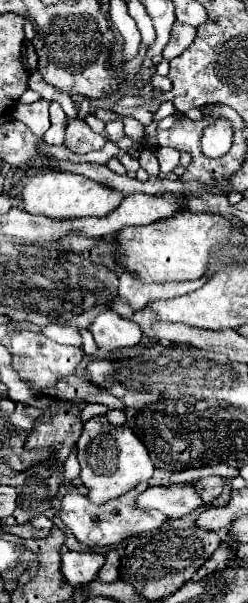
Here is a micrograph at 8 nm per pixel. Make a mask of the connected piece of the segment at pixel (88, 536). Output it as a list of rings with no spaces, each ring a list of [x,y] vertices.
[[[139,483],[135,489],[131,489],[127,495],[123,495],[123,499],[113,499],[111,503],[105,503],[103,507],[95,507],[85,495],[79,495],[77,487],[71,487],[69,493],[63,499],[63,511],[61,511],[61,521],[73,531],[73,535],[87,547],[107,547],[107,545],[115,545],[121,543],[123,539],[131,537],[131,535],[139,535],[145,531],[153,531],[159,529],[163,523],[169,521],[167,515],[151,509],[151,511],[141,511],[135,505],[135,499],[139,493],[143,493],[149,487],[149,483]]]

